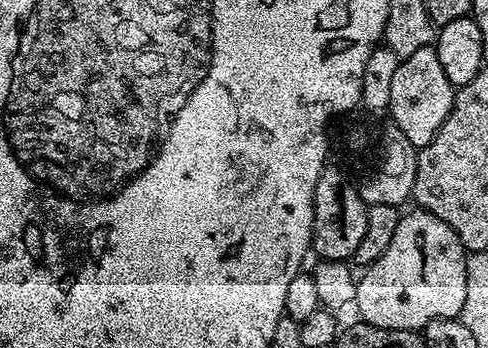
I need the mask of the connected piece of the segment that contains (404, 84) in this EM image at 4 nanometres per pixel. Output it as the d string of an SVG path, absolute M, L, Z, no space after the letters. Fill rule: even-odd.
M434 47L416 50L416 54L408 54L408 58L399 60L396 66L396 74L392 77L389 119L414 148L421 150L436 138L440 126L444 126L444 118L448 118L452 110L455 91L454 84L448 82L444 69L440 67L440 54L436 54Z

